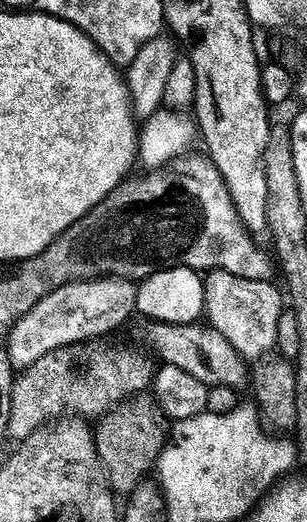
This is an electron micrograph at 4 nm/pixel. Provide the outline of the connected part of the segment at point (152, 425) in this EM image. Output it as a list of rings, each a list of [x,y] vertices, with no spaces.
[[[139,394],[123,400],[121,404],[115,404],[97,421],[94,433],[96,450],[113,493],[129,494],[155,471],[167,435],[167,417],[157,399],[150,394]]]

